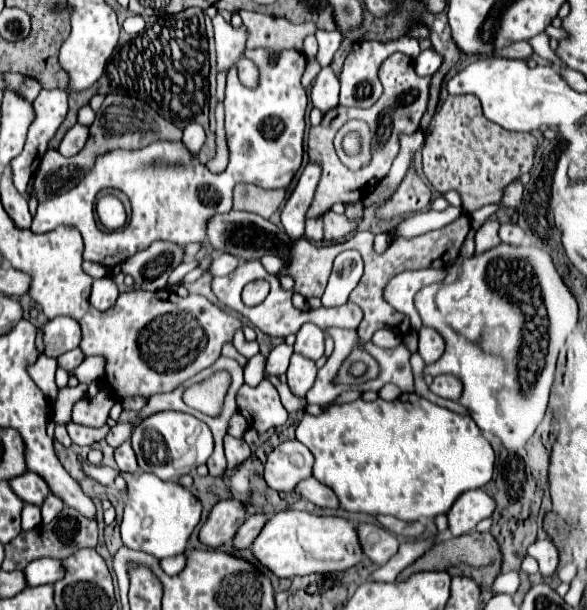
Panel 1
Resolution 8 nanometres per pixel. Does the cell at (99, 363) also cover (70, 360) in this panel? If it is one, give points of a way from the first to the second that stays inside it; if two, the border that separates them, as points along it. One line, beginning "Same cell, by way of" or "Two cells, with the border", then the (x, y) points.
Two cells, with the border (70, 373), (71, 370), (75, 370), (77, 366), (80, 366), (85, 361), (86, 357)

